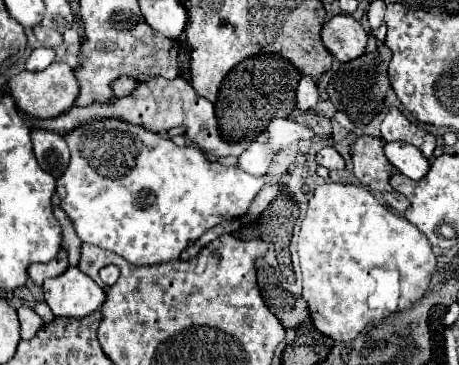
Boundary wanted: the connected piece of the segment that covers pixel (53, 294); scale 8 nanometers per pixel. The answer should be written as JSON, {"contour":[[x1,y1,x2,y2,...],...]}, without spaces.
{"contour":[[68,267,62,275,46,279,42,289,54,315,64,317,86,317,100,309,106,297,102,287,78,267]]}

